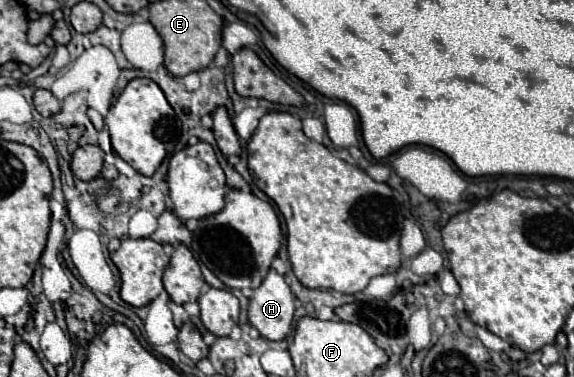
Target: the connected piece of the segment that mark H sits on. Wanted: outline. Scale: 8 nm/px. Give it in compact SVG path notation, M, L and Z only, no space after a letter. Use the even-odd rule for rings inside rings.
M274 269L268 271L262 285L254 291L248 307L250 323L270 341L286 339L294 317L294 295L284 277Z

